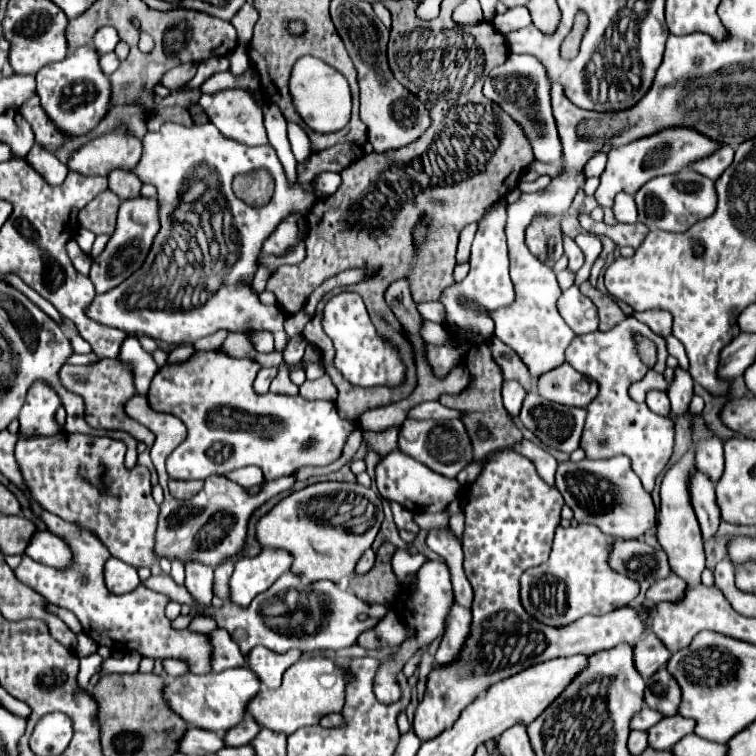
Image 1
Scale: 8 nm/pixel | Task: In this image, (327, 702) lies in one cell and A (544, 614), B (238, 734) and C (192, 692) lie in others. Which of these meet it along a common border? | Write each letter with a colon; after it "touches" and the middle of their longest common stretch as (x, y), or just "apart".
A: apart
B: touches (255, 719)
C: touches (252, 698)

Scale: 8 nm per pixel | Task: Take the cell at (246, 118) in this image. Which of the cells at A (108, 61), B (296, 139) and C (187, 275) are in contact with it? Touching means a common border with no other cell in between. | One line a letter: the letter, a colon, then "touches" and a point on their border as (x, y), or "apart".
A: apart
B: apart
C: touches (233, 139)

